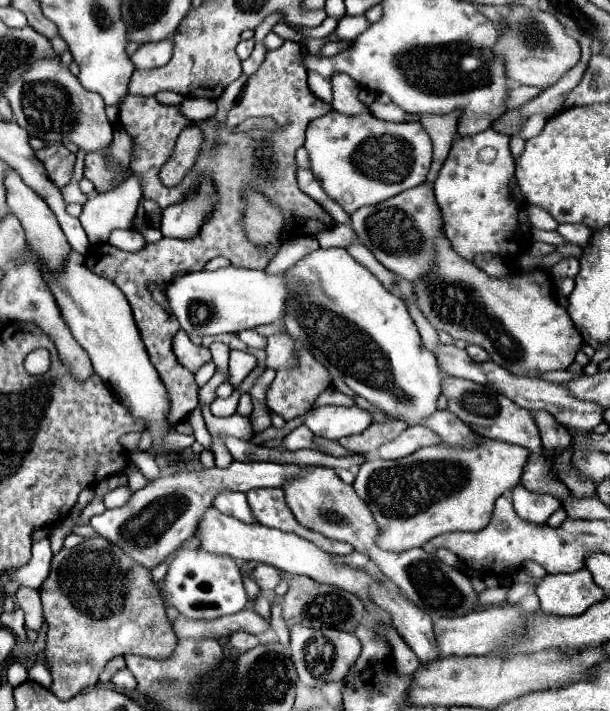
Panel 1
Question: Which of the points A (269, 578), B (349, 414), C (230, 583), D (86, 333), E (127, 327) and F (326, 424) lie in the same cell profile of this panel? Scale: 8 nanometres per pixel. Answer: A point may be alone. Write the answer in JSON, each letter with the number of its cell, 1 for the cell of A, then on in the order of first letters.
{"A":1,"B":2,"C":3,"D":4,"E":4,"F":2}

